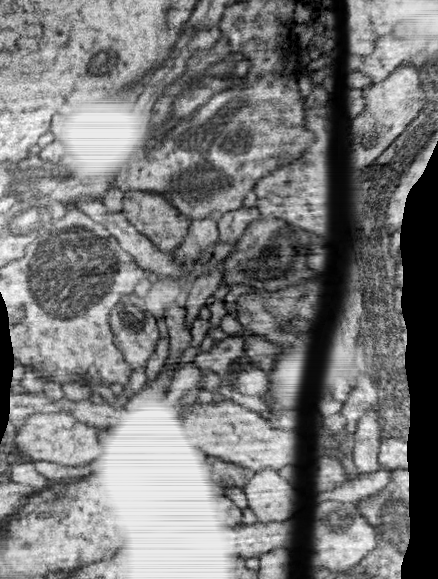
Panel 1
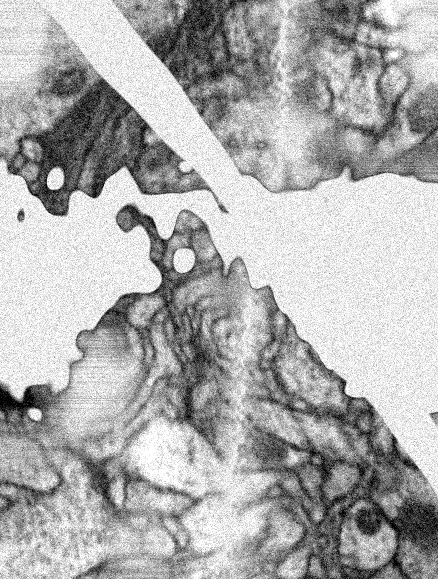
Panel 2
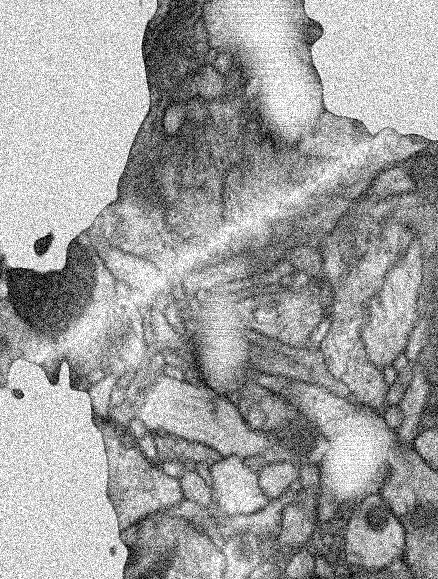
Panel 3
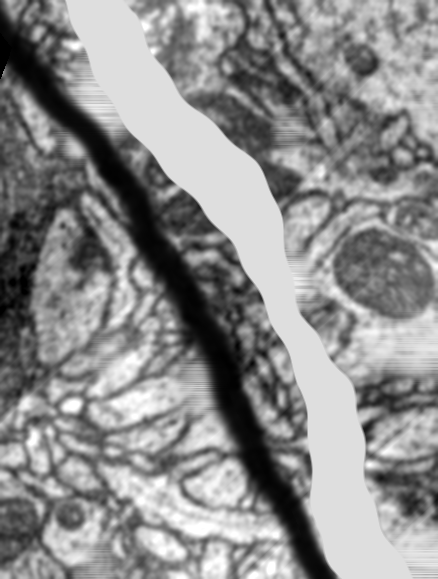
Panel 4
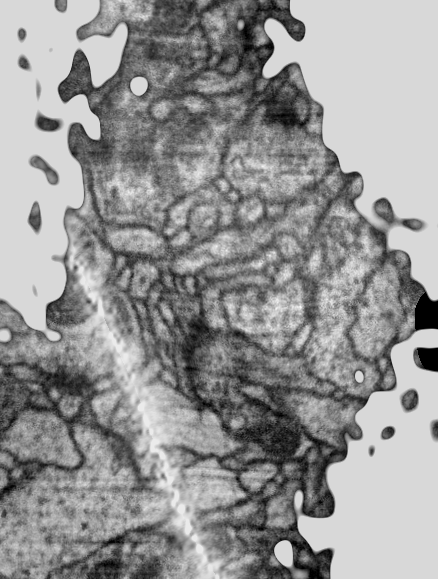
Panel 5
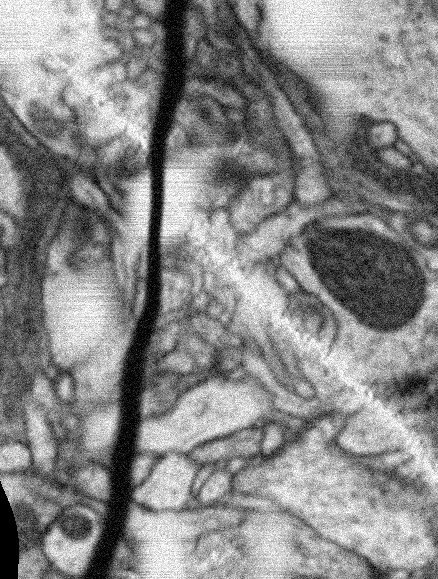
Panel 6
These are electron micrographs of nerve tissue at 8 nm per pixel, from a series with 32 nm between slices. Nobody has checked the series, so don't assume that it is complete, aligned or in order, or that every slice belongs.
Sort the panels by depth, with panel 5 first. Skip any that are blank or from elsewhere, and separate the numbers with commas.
5, 3, 2, 6, 1, 4

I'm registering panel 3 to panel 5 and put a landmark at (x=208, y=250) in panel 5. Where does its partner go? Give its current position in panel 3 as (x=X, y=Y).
(x=223, y=271)

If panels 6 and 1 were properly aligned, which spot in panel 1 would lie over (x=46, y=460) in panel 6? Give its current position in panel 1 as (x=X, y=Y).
(x=364, y=455)

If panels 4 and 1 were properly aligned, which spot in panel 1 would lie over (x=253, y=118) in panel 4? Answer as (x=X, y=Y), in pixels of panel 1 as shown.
(x=206, y=119)

